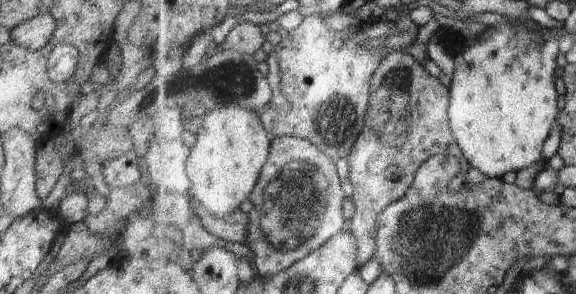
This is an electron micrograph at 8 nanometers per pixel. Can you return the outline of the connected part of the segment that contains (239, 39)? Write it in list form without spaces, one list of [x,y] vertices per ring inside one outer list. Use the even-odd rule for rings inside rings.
[[[239,20],[239,24],[230,32],[227,39],[219,48],[224,50],[242,51],[254,55],[256,51],[264,48],[267,43],[262,34],[261,25]]]

